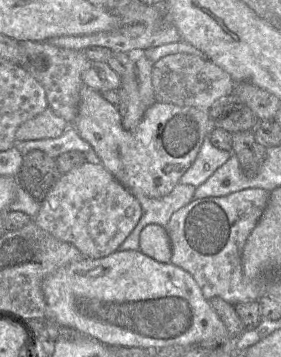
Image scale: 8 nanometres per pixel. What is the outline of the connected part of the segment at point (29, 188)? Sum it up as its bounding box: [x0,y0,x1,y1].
[16,150,60,202]

